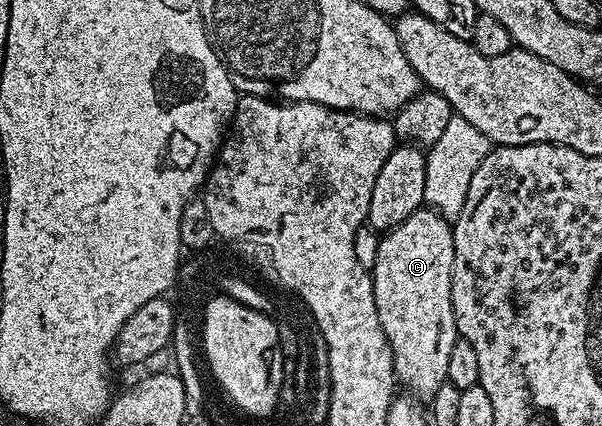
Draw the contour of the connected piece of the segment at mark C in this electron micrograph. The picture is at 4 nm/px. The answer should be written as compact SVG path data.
M422 208L407 216L407 220L403 220L403 224L399 224L394 230L382 233L380 240L375 268L371 273L375 312L393 353L393 372L396 381L400 385L402 382L410 390L406 390L410 395L432 400L435 392L447 381L447 364L450 363L451 350L459 339L451 300L451 276L455 256L453 228L436 210Z

